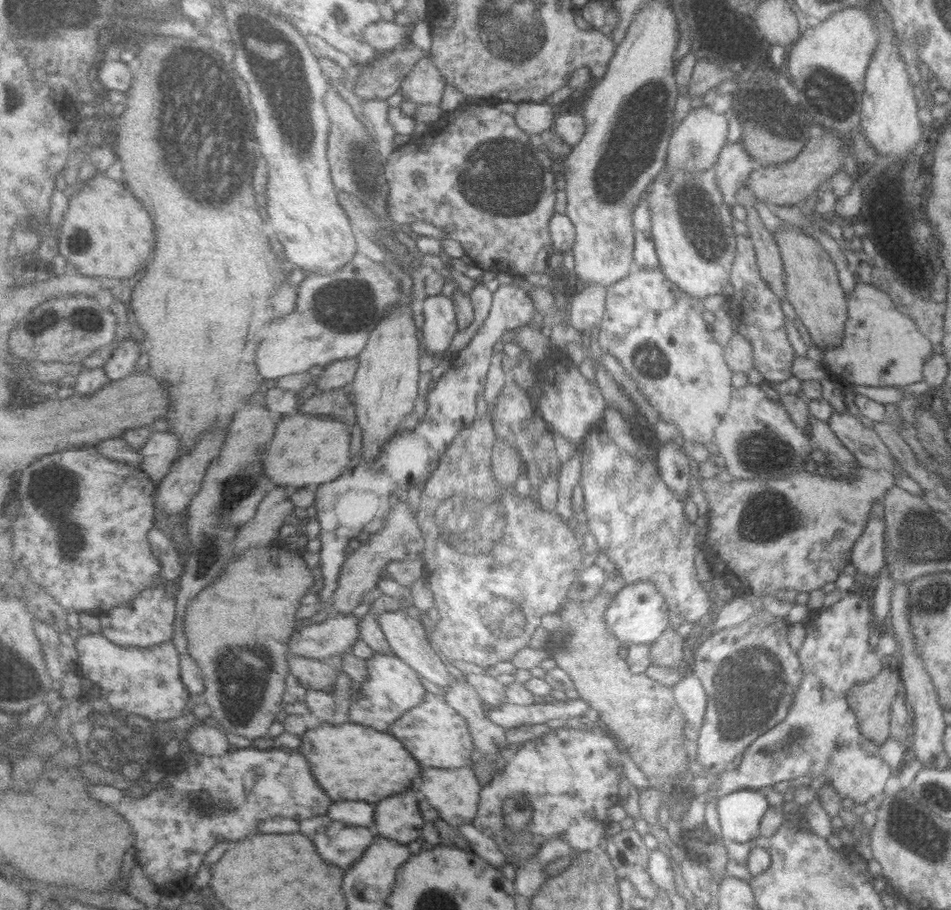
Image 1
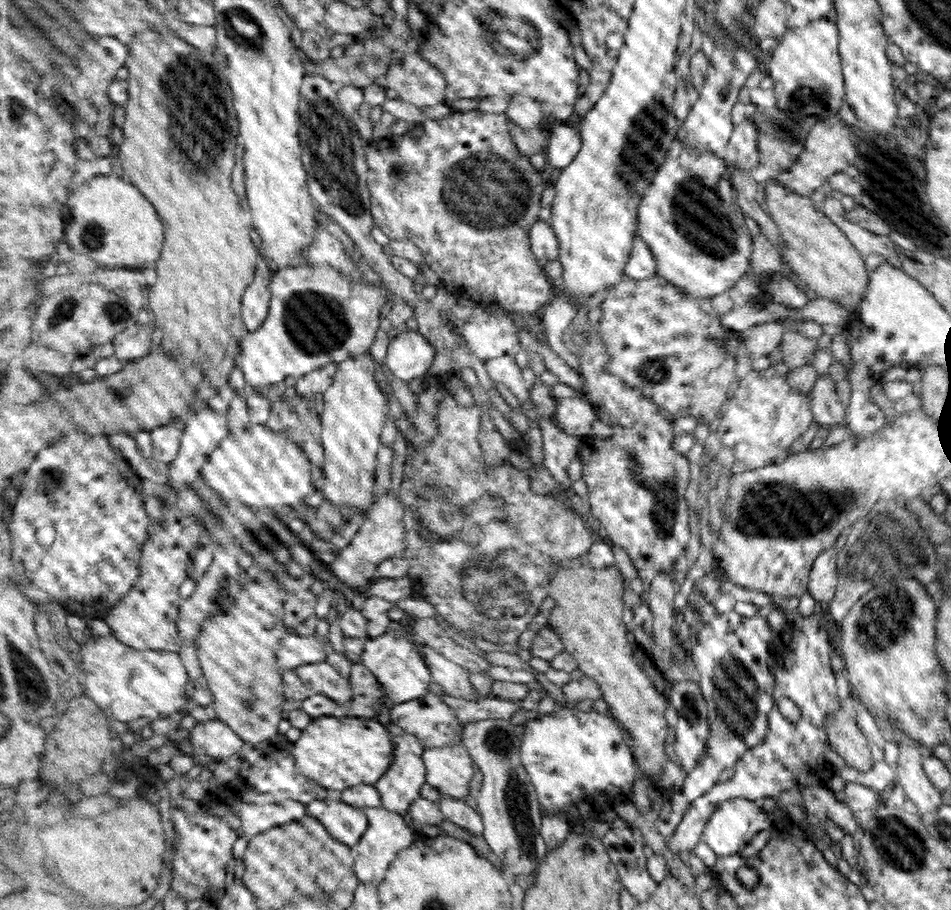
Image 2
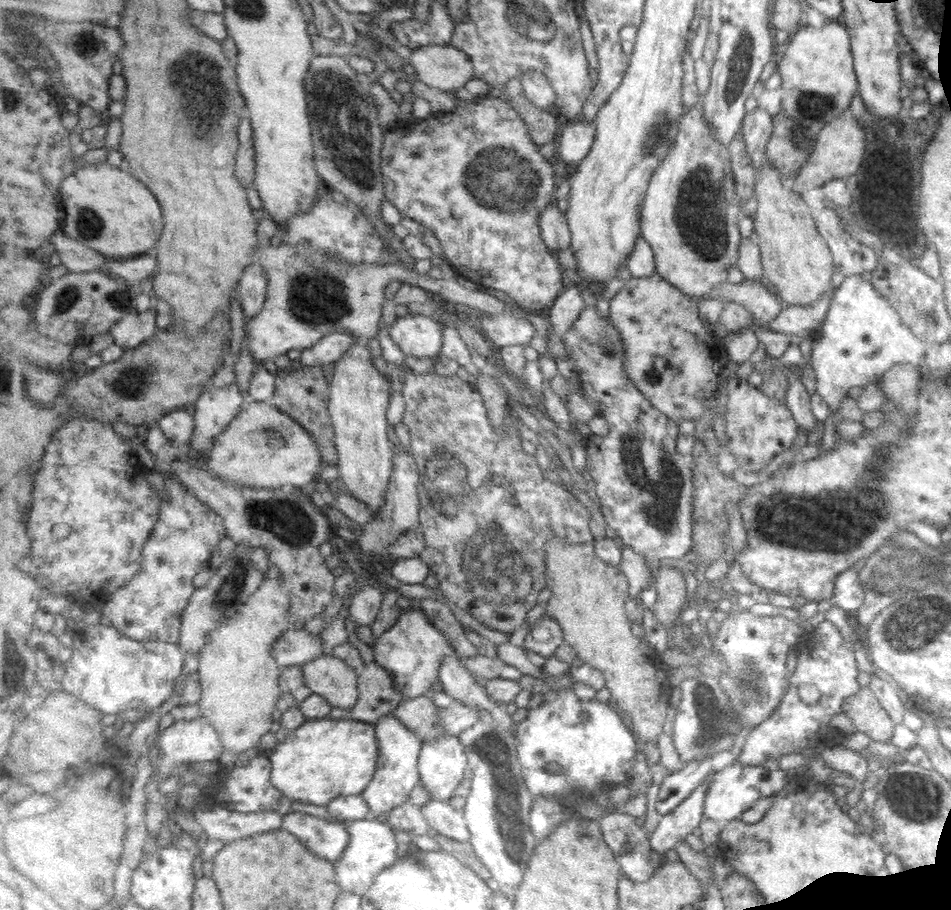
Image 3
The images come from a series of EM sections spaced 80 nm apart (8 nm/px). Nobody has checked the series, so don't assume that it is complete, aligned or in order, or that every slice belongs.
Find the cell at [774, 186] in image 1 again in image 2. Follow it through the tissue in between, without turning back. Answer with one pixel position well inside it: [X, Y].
[829, 148]

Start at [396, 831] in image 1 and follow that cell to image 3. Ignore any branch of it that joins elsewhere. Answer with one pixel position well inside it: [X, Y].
[398, 775]

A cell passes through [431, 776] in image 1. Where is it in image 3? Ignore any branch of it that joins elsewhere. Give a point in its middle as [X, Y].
[444, 764]

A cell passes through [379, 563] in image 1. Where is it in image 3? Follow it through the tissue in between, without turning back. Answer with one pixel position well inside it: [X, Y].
[404, 509]

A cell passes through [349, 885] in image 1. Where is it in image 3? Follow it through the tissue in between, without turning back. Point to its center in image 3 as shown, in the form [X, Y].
[373, 848]

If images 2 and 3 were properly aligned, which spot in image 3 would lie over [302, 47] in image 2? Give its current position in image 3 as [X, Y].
[317, 27]

